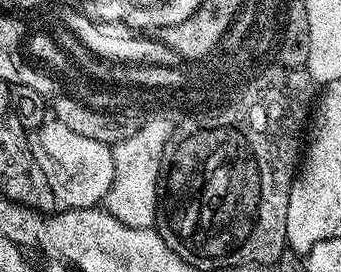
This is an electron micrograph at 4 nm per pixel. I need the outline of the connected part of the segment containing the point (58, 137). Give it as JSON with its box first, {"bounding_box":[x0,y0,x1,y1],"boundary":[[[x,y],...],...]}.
{"bounding_box":[29,120,114,210],"boundary":[[[53,120],[43,122],[39,130],[29,135],[29,140],[32,156],[36,156],[36,164],[40,164],[59,204],[72,210],[83,210],[89,206],[97,207],[105,199],[114,179],[114,151],[111,147],[100,144],[100,140],[87,140],[85,136]]]}

